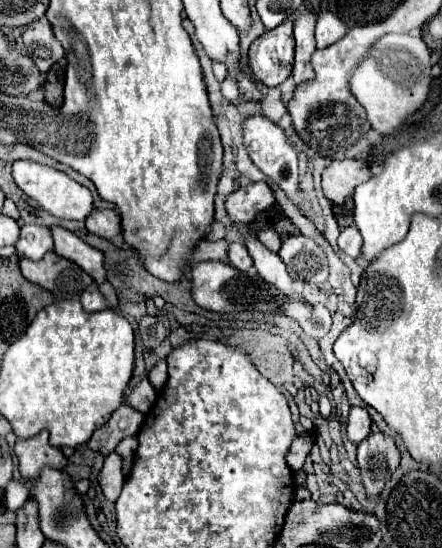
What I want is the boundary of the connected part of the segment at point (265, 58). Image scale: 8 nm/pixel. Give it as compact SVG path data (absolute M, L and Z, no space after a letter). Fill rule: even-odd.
M293 18L259 36L249 48L249 68L257 82L273 88L281 86L293 68Z

